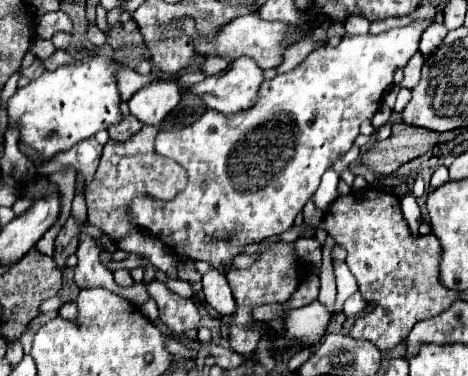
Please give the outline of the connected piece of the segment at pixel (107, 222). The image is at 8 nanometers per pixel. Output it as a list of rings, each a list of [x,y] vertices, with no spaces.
[[[144,125],[126,141],[108,141],[104,145],[100,165],[94,173],[92,183],[86,187],[88,223],[102,229],[108,237],[120,241],[126,237],[134,225],[130,219],[130,203],[134,197],[152,199],[174,199],[188,183],[186,171],[172,159],[164,159],[154,153],[154,137],[158,125]]]

